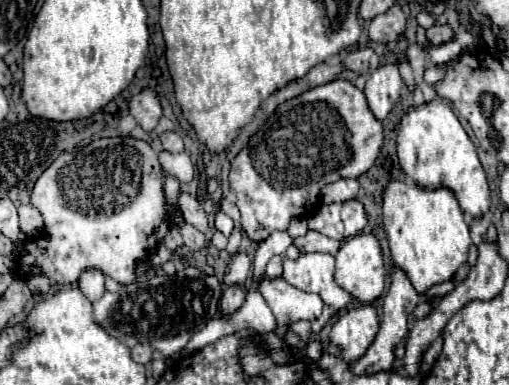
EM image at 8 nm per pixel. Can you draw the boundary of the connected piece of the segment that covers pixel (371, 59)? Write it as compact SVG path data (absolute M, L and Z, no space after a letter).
M367 47L367 49L357 49L353 53L349 53L345 57L345 67L351 69L351 71L357 71L357 73L369 73L373 69L379 67L379 55Z

